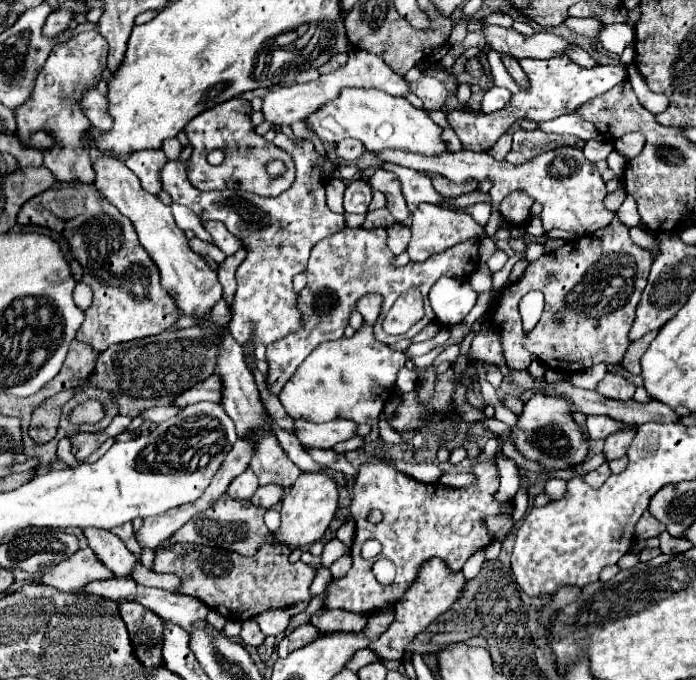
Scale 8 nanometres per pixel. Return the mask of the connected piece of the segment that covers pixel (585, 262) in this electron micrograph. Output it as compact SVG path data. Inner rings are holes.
M617 218L603 230L565 242L561 248L541 256L537 262L529 264L525 276L507 288L503 288L497 296L497 308L493 306L489 310L489 320L493 328L497 328L501 336L501 350L505 358L505 366L509 370L525 370L531 356L537 356L543 364L547 364L553 370L561 370L565 374L587 370L599 362L605 364L619 364L627 352L629 340L627 332L635 318L635 308L641 300L641 292L647 284L649 268L653 262L653 254L629 238L629 228L621 224ZM541 290L545 294L545 310L537 326L525 334L521 326L521 314L519 314L519 302L521 298L531 292Z

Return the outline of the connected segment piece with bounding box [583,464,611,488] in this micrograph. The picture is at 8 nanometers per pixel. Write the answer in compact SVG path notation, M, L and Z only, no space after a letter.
M601 464L597 470L593 470L593 472L589 472L587 476L583 476L583 480L585 480L589 486L599 488L599 486L609 478L609 476L611 476L609 466L607 466L607 464Z

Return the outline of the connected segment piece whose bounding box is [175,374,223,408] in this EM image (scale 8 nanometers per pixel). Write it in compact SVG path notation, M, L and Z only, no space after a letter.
M209 376L207 380L203 380L203 382L199 382L199 384L195 384L195 388L189 388L187 392L183 392L177 400L175 400L175 404L179 406L179 408L185 408L187 404L195 404L195 402L203 402L203 400L207 400L207 402L221 402L221 398L223 398L223 384L221 384L221 380L219 380L219 376Z

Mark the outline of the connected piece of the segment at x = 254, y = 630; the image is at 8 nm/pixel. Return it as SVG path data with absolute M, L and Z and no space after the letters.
M245 620L241 626L243 626L243 630L239 636L241 636L243 644L247 644L247 646L261 646L263 644L265 634L259 630L255 620Z

